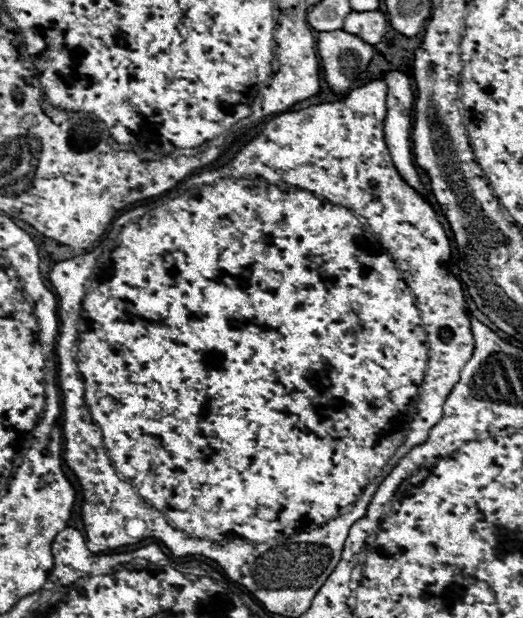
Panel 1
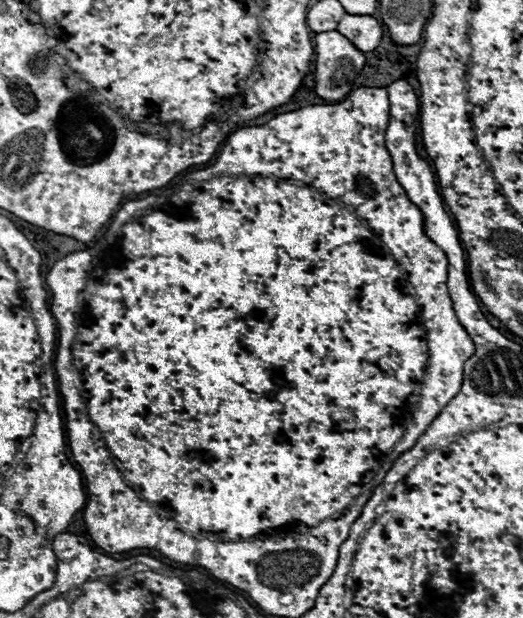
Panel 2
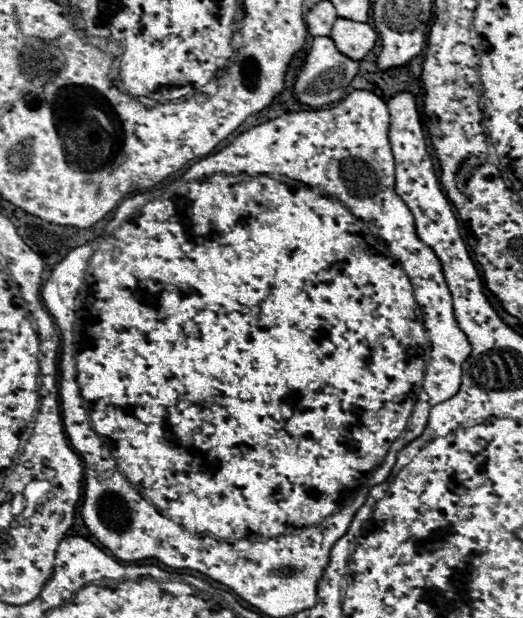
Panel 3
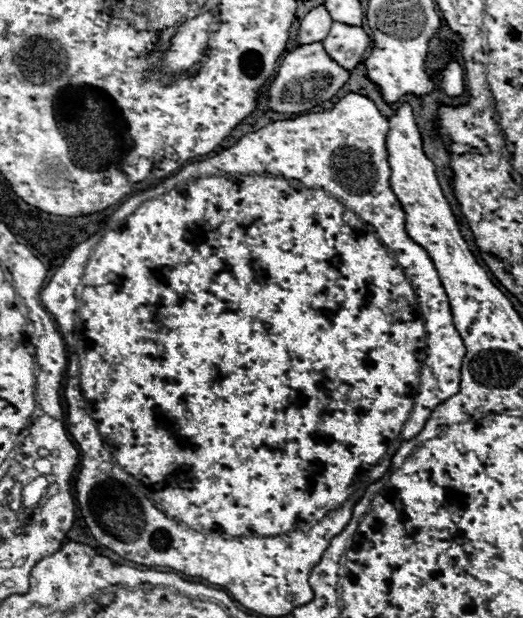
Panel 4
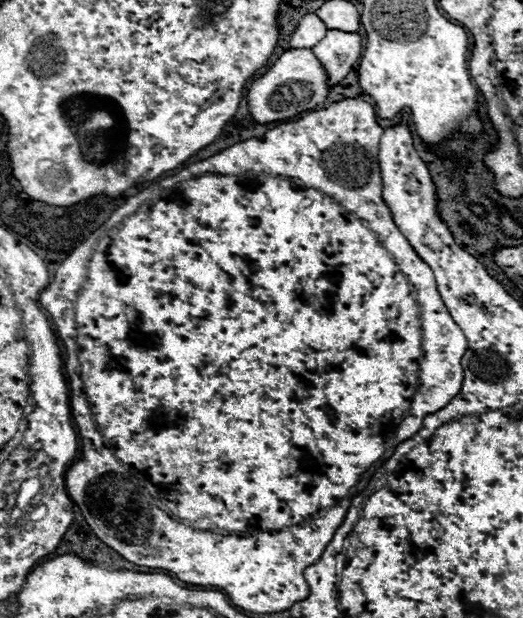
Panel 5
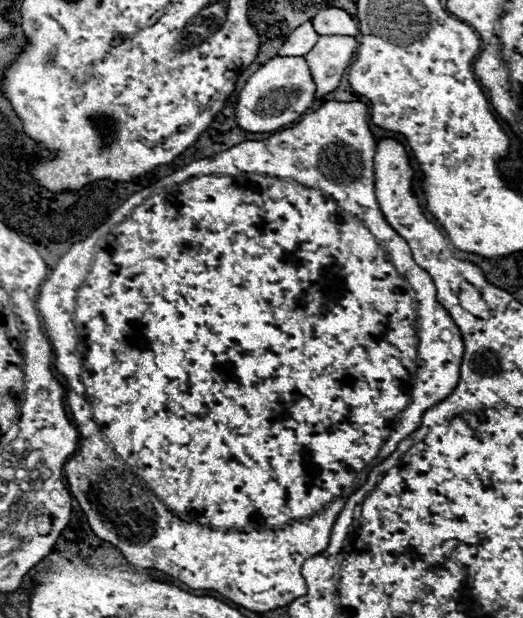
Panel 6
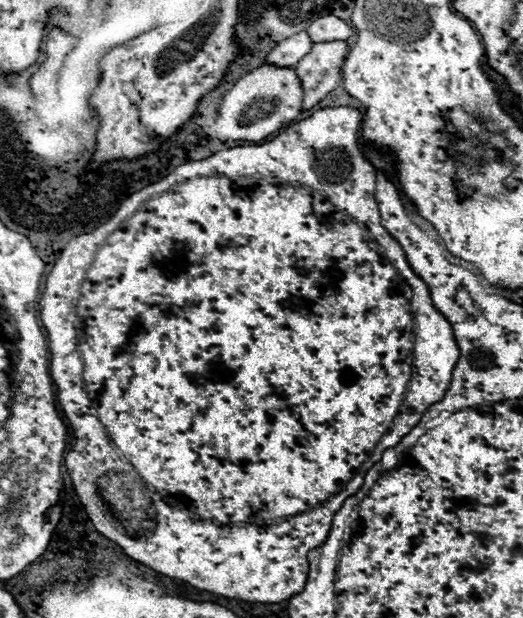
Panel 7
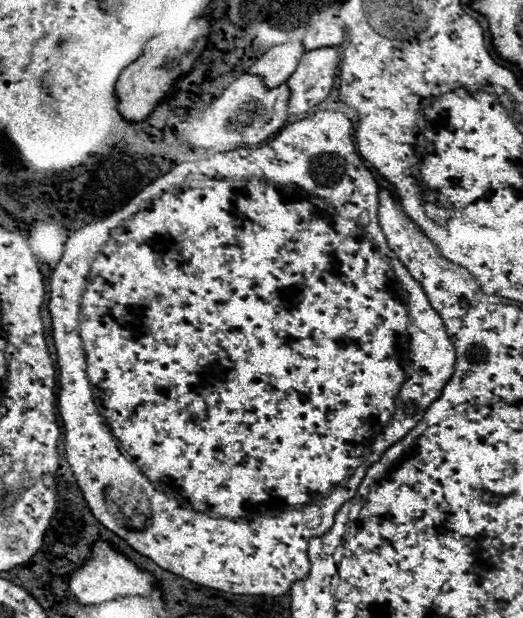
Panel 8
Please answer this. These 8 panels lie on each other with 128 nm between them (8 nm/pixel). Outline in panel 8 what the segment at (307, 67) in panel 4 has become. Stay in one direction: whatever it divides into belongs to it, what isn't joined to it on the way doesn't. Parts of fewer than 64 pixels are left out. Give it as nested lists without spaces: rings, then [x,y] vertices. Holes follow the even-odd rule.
[[[242,74],[232,82],[222,96],[218,96],[202,114],[200,124],[196,124],[188,136],[192,148],[204,148],[208,152],[226,152],[240,148],[240,144],[264,142],[270,134],[278,132],[288,120],[288,86],[282,84],[274,90],[266,90],[258,76]]]

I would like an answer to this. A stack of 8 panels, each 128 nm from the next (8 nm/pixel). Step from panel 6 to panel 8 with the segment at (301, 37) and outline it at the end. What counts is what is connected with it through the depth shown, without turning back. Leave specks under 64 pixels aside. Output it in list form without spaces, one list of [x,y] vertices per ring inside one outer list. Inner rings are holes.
[[[286,42],[286,44],[274,46],[248,68],[248,74],[260,76],[266,88],[276,88],[290,78],[300,58],[304,56],[304,52],[306,50],[302,42]]]

